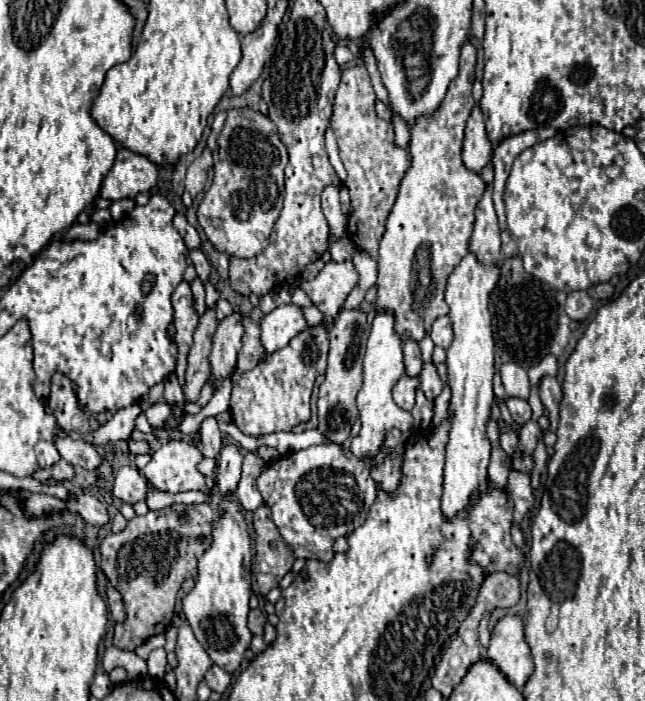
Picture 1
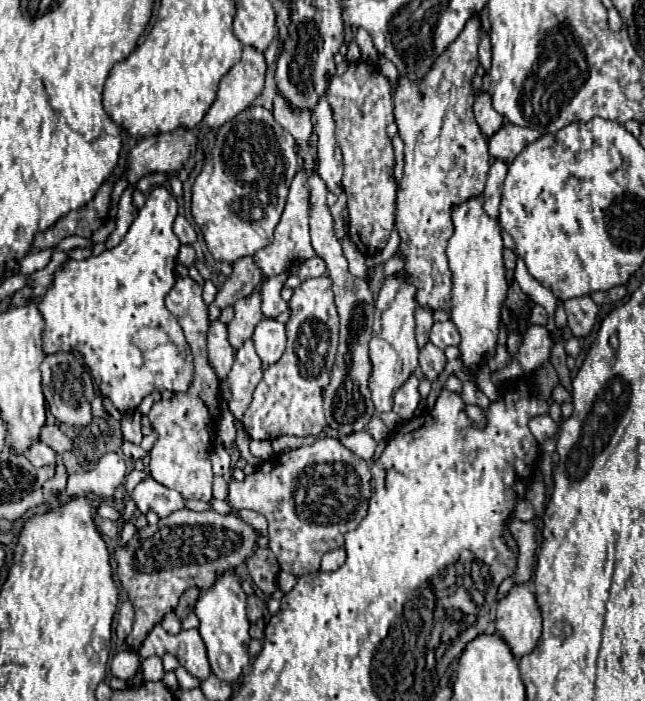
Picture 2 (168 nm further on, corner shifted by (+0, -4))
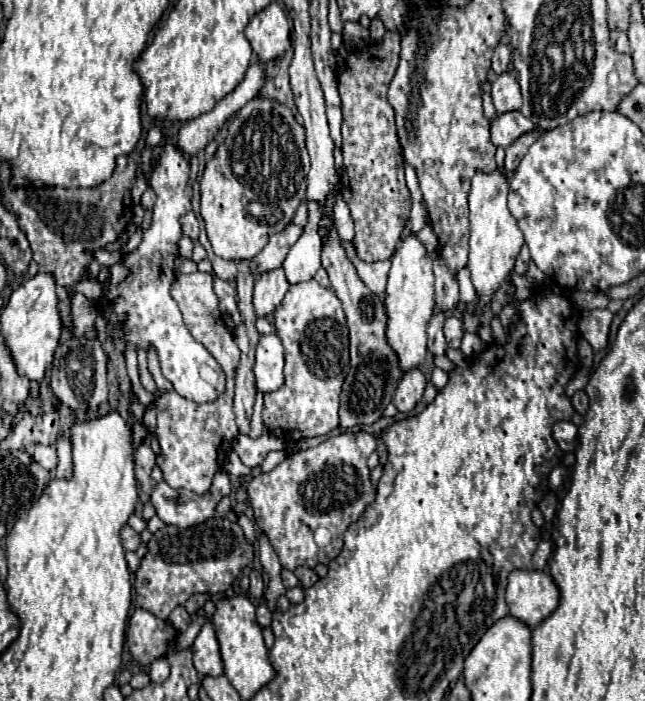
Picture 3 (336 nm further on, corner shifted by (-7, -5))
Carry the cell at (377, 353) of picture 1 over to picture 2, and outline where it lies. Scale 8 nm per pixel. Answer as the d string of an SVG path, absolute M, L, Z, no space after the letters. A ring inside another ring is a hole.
M394 274L392 278L384 280L384 286L378 294L376 300L376 312L374 312L374 334L370 340L370 396L374 410L378 414L390 412L394 404L394 392L410 378L410 374L418 368L418 346L414 338L414 310L416 310L416 300L414 300L416 288L402 280L400 274Z

